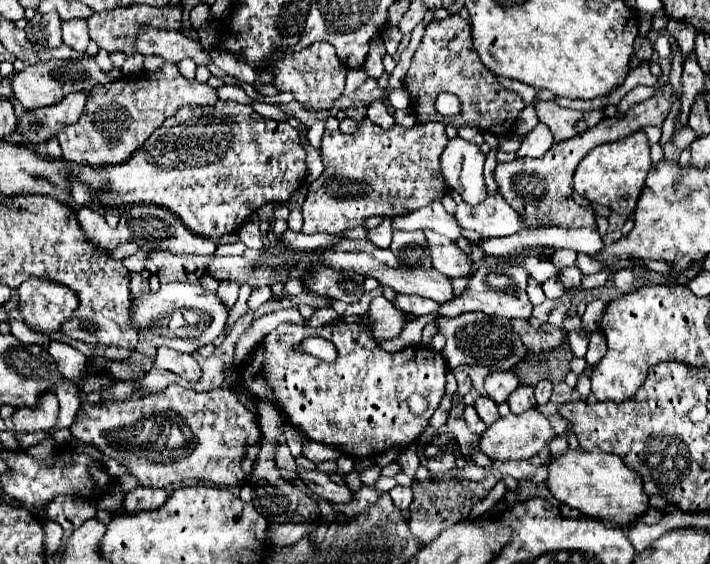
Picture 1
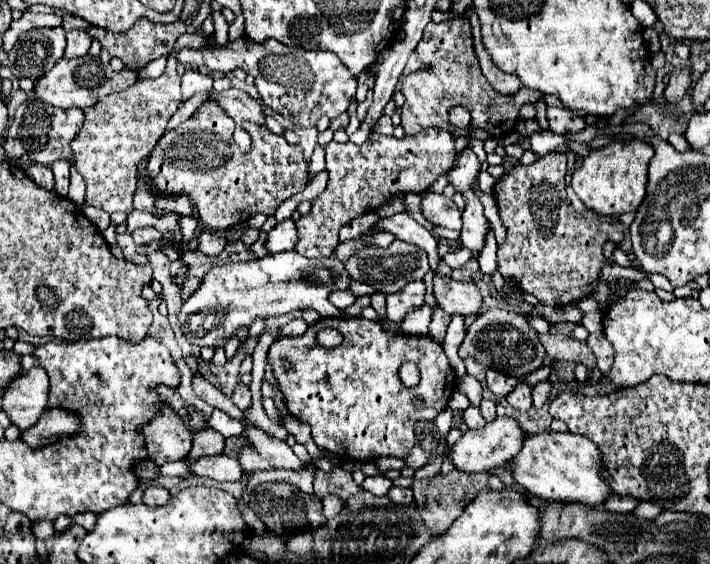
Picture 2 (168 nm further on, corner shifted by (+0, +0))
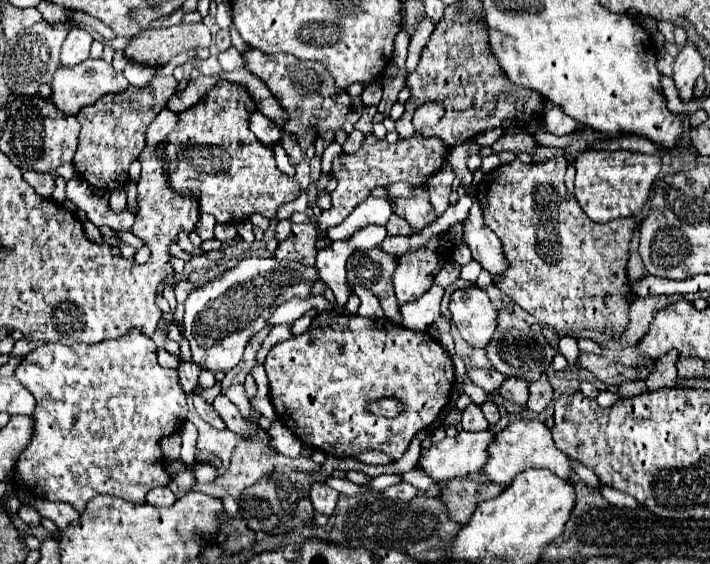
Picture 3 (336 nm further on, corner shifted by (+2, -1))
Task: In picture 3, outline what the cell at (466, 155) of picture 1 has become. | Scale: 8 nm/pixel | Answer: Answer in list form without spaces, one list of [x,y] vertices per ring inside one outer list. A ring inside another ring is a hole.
[[[481,204],[471,206],[469,220],[463,224],[463,232],[463,240],[469,244],[473,260],[477,260],[483,266],[483,270],[487,270],[493,276],[493,282],[497,284],[509,268],[509,264],[501,240],[483,224]]]

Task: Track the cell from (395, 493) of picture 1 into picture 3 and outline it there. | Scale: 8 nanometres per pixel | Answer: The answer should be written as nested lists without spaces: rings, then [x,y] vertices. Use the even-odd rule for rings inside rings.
[[[399,482],[399,484],[395,484],[395,486],[391,486],[391,488],[385,490],[387,498],[391,498],[391,500],[405,500],[405,502],[413,500],[415,494],[417,494],[417,488],[411,486],[411,484],[407,484],[407,482]]]

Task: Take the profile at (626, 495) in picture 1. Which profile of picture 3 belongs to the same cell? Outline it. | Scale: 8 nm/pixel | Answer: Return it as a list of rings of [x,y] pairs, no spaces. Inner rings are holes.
[[[523,418],[523,420],[511,422],[505,430],[495,434],[495,438],[489,444],[487,454],[489,454],[489,458],[487,458],[485,468],[481,472],[491,482],[497,482],[497,484],[509,486],[517,474],[521,474],[529,468],[549,468],[551,472],[555,472],[557,476],[561,476],[565,480],[573,478],[569,458],[559,448],[555,448],[555,442],[551,438],[551,430],[541,420]]]

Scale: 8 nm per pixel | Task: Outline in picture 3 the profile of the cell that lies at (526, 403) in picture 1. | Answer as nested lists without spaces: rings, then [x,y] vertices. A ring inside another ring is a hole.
[[[505,378],[503,384],[497,388],[497,394],[501,394],[509,402],[527,404],[527,382],[515,380],[515,378]]]

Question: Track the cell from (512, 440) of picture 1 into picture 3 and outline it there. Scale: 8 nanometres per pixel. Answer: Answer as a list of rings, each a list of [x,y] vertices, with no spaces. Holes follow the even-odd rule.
[[[461,430],[457,436],[443,438],[443,440],[431,444],[431,448],[423,450],[415,468],[423,470],[433,482],[443,482],[443,480],[467,476],[471,472],[479,472],[487,460],[487,446],[491,440],[493,440],[493,434],[489,430],[483,430],[483,432]]]

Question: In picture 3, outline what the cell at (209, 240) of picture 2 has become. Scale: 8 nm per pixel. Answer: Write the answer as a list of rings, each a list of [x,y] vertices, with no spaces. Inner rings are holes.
[[[215,224],[215,238],[217,240],[231,240],[237,236],[237,230],[233,224]]]

